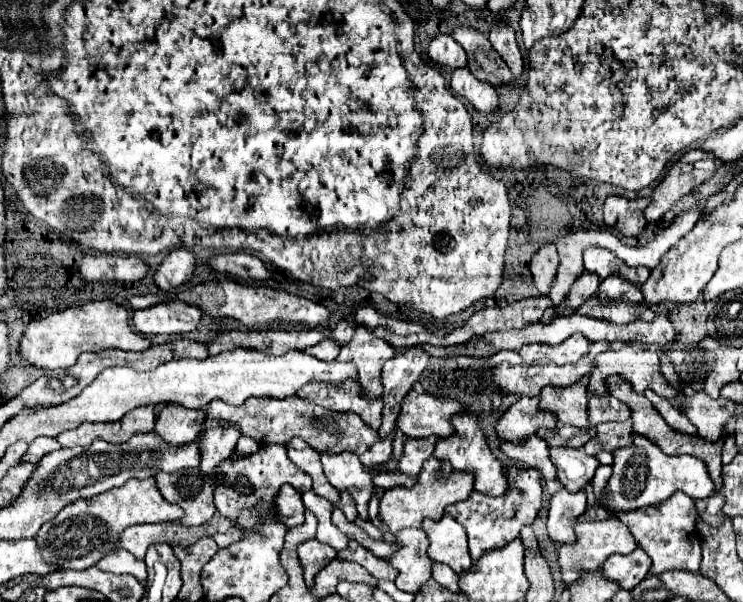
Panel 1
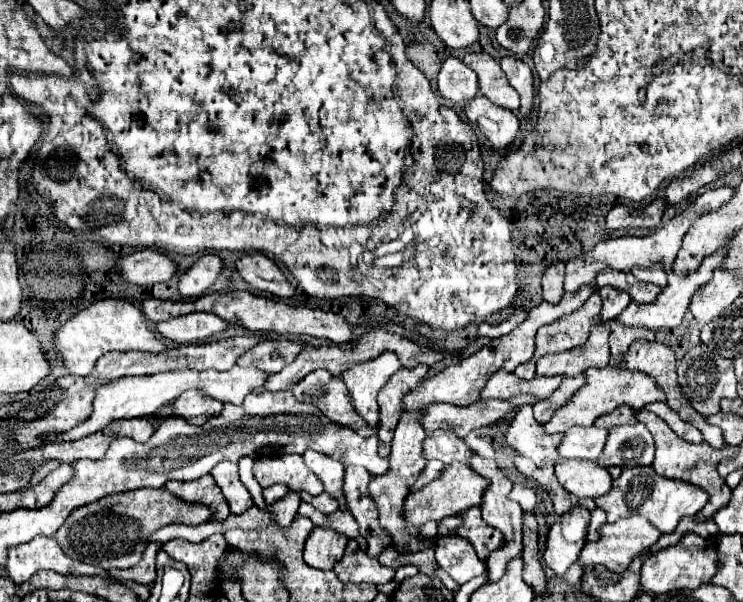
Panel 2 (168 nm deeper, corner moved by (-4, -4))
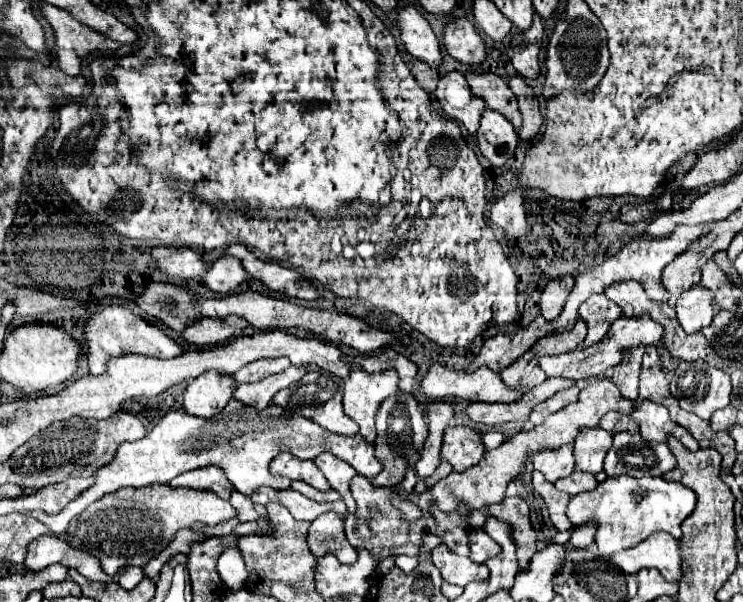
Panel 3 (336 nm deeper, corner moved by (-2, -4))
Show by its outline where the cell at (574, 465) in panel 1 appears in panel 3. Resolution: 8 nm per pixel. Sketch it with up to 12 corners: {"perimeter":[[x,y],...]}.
{"perimeter":[[570,473],[554,485],[568,495],[592,491],[598,481],[590,473]]}

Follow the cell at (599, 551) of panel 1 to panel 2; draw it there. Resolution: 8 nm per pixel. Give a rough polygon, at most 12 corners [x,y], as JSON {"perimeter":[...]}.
{"perimeter":[[644,517],[606,523],[578,563],[614,573],[648,553],[662,533]]}

